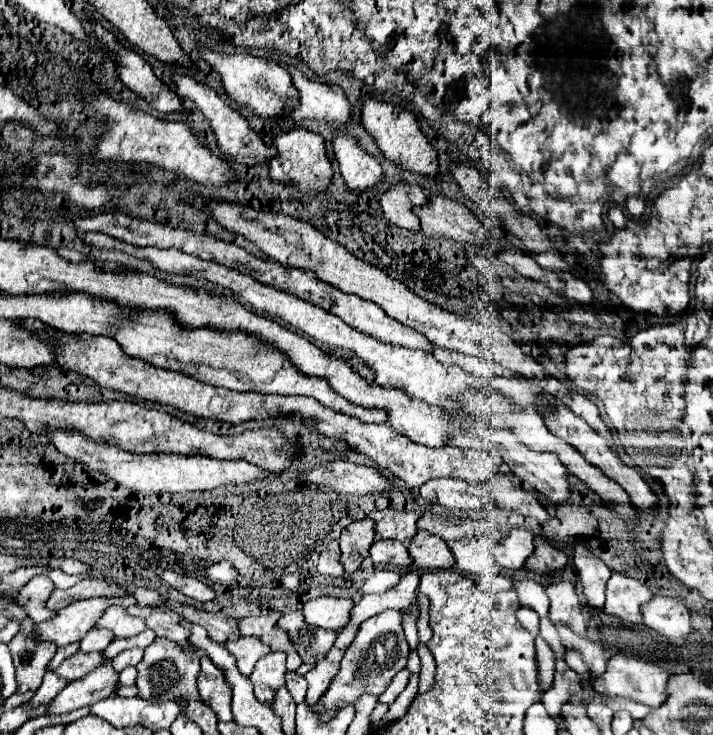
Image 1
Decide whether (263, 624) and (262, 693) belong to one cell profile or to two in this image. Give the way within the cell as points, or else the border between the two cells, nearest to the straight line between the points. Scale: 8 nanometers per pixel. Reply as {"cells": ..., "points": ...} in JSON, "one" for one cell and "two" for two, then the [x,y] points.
{"cells":"two","points":[[271,652],[284,652],[287,655],[287,659],[285,662],[287,671]]}

